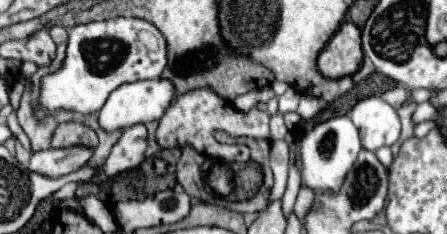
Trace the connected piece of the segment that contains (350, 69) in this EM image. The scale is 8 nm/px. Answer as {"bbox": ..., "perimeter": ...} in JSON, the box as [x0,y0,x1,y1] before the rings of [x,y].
{"bbox":[318,19,360,79],"perimeter":[[[346,19],[318,55],[318,71],[328,79],[340,79],[356,73],[360,63],[360,29],[350,19]]]}

